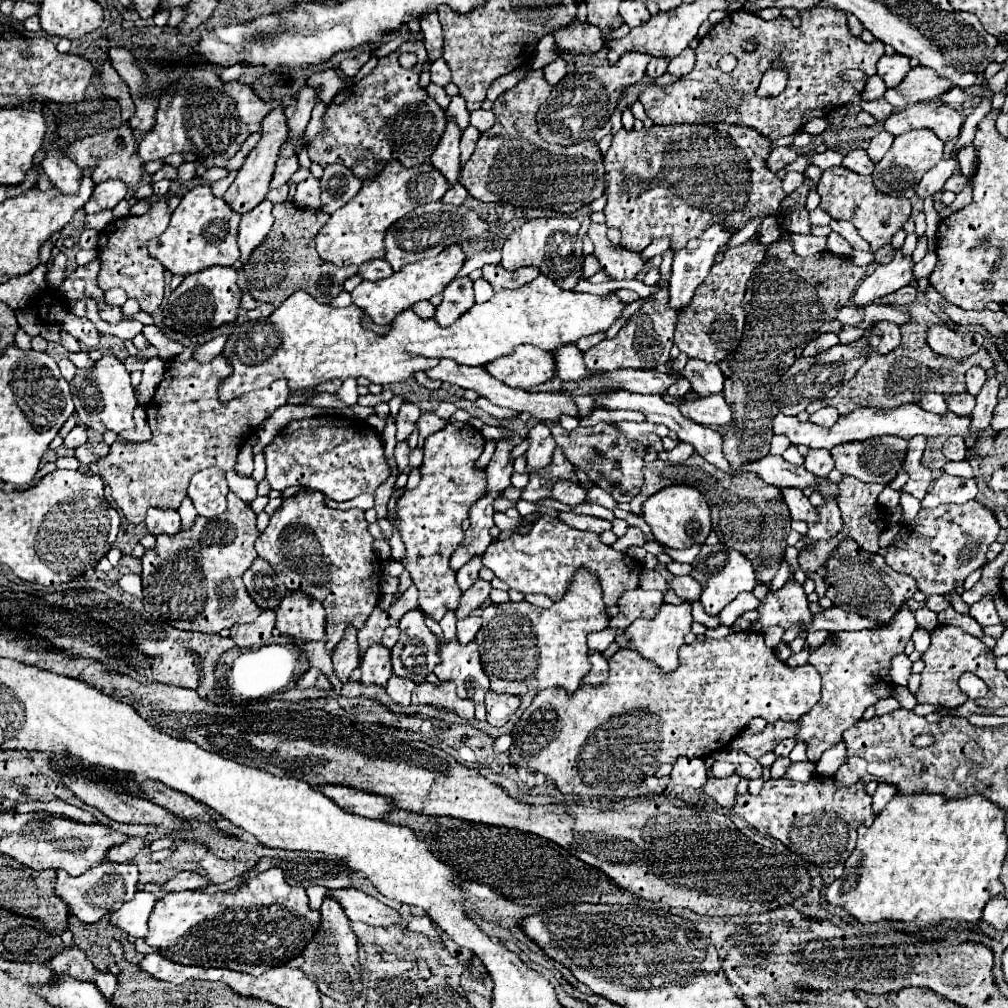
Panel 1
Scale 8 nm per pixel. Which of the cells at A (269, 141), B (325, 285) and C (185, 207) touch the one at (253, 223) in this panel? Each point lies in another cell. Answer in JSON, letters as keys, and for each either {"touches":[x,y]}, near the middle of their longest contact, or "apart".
{"A":{"touches":[254,208]},"B":{"touches":[265,239]},"C":{"touches":[236,239]}}

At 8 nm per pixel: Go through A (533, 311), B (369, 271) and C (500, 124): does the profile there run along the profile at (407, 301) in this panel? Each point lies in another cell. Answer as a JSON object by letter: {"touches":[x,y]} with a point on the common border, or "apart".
{"A":{"touches":[398,314]},"B":{"touches":[378,279]},"C":"apart"}

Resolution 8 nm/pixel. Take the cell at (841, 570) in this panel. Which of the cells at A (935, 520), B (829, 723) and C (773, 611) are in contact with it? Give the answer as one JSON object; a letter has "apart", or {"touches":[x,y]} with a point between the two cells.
{"A":{"touches":[901,573]},"B":{"touches":[895,613]},"C":"apart"}

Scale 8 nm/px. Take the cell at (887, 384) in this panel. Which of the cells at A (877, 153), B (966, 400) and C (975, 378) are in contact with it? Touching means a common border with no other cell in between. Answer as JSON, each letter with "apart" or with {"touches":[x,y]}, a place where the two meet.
{"A":"apart","B":{"touches":[955,393]},"C":{"touches":[968,370]}}

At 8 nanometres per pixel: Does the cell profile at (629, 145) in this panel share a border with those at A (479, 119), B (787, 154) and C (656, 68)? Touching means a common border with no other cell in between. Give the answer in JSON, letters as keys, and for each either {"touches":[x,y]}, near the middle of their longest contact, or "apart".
{"A":"apart","B":{"touches":[766,164]},"C":"apart"}

